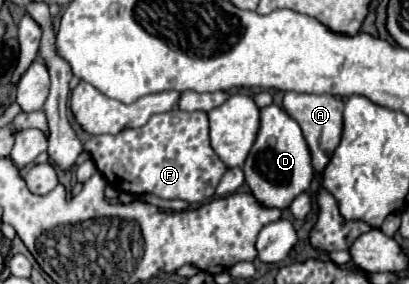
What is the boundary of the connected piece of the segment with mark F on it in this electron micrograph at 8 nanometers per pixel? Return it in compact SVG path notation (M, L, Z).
M172 109L168 113L152 115L150 121L140 129L126 129L118 135L98 135L90 137L84 143L84 149L90 153L98 171L106 177L106 181L124 193L130 195L146 195L152 193L160 199L184 199L188 203L204 203L214 197L216 187L226 173L226 167L210 147L208 139L208 115L204 111L180 111Z

